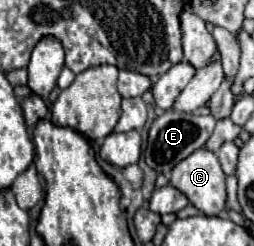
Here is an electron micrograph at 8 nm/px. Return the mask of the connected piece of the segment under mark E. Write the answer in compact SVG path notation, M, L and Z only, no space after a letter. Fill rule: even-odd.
M168 110L166 114L158 116L150 126L148 148L146 148L146 164L150 168L154 168L156 172L168 174L180 160L184 160L194 150L198 150L198 148L202 148L206 144L206 140L210 138L214 126L216 126L216 120L210 114L200 116L200 114L186 114L186 112Z

